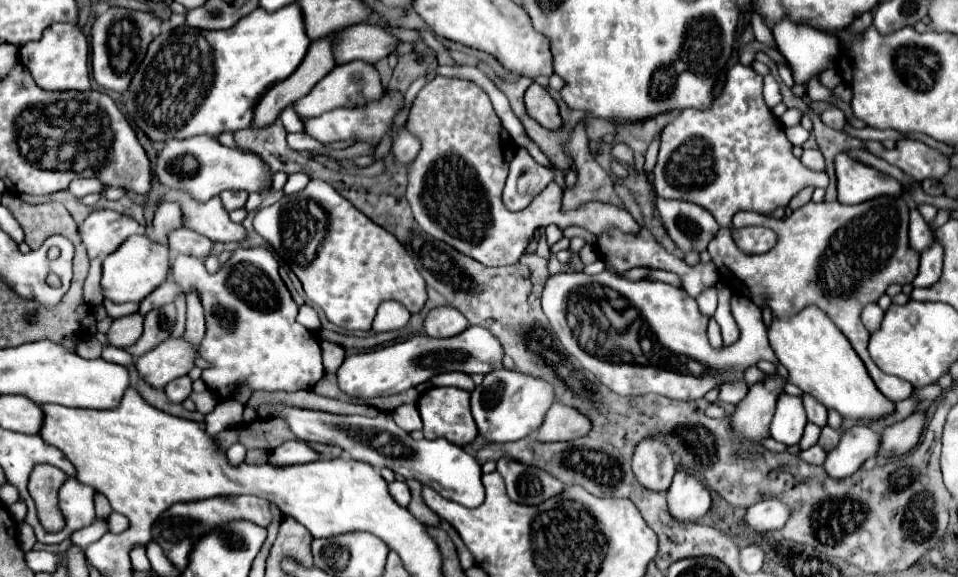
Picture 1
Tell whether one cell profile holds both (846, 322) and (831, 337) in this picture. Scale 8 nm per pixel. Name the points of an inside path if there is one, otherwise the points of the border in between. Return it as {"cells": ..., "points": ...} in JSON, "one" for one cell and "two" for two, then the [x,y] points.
{"cells":"two","points":[[820,310],[843,332],[856,352]]}

